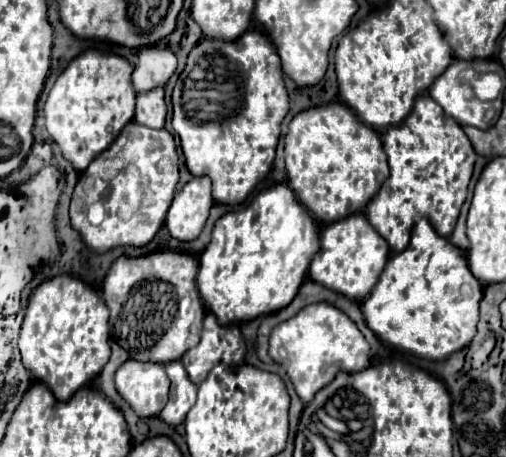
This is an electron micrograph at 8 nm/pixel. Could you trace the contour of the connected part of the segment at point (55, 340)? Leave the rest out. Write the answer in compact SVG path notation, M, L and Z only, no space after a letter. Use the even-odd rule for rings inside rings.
M59 275L53 279L43 281L31 295L29 307L25 313L25 321L21 325L21 337L19 337L19 351L21 351L21 363L31 373L35 381L41 381L47 385L57 399L65 401L71 399L75 391L89 385L105 365L105 359L109 359L109 309L105 307L103 299L81 279L73 275Z

